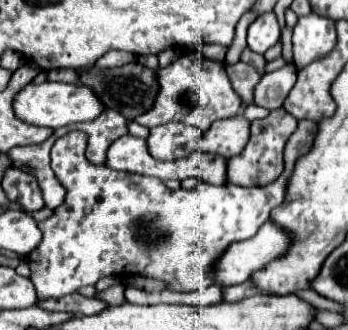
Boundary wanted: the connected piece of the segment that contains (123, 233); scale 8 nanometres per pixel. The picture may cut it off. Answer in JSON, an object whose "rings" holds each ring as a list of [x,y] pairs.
{"rings":[[[311,120],[298,121],[297,130],[291,134],[291,138],[289,138],[289,142],[287,142],[287,146],[285,146],[285,174],[283,174],[279,180],[275,180],[275,182],[271,182],[271,184],[267,184],[267,186],[251,186],[251,188],[243,188],[243,186],[235,186],[235,184],[213,186],[213,184],[203,184],[203,182],[199,182],[193,190],[185,190],[185,188],[169,190],[159,178],[141,176],[141,174],[129,174],[129,172],[115,172],[115,170],[111,170],[109,166],[95,166],[95,164],[87,162],[87,158],[85,158],[85,148],[87,148],[87,134],[85,134],[85,132],[73,130],[73,132],[69,132],[69,134],[61,136],[61,138],[53,144],[51,149],[51,167],[53,172],[57,174],[59,182],[67,188],[67,198],[65,198],[63,206],[59,206],[59,208],[55,210],[55,214],[53,214],[49,220],[45,220],[45,222],[39,224],[39,228],[41,228],[41,232],[43,232],[43,240],[41,240],[41,244],[33,250],[33,254],[29,254],[29,256],[25,258],[25,262],[29,262],[29,268],[31,268],[31,282],[33,282],[35,290],[37,290],[37,298],[39,298],[39,300],[61,298],[61,296],[67,296],[67,294],[77,292],[81,286],[95,286],[97,280],[103,278],[103,276],[117,276],[117,274],[119,274],[119,276],[123,278],[123,276],[131,276],[131,272],[141,272],[141,276],[147,276],[147,278],[153,278],[153,280],[161,280],[161,282],[167,284],[167,290],[171,290],[171,292],[193,292],[193,290],[197,288],[197,282],[201,280],[201,276],[207,276],[207,274],[213,270],[213,266],[217,264],[219,256],[223,256],[223,252],[229,248],[229,244],[239,242],[239,240],[247,240],[247,238],[255,236],[257,230],[267,222],[269,212],[285,200],[285,188],[287,188],[289,174],[291,174],[291,170],[293,170],[293,164],[295,164],[295,160],[297,160],[303,152],[309,152],[311,142],[313,142],[313,136],[315,136],[315,128],[317,128],[317,124]]]}

